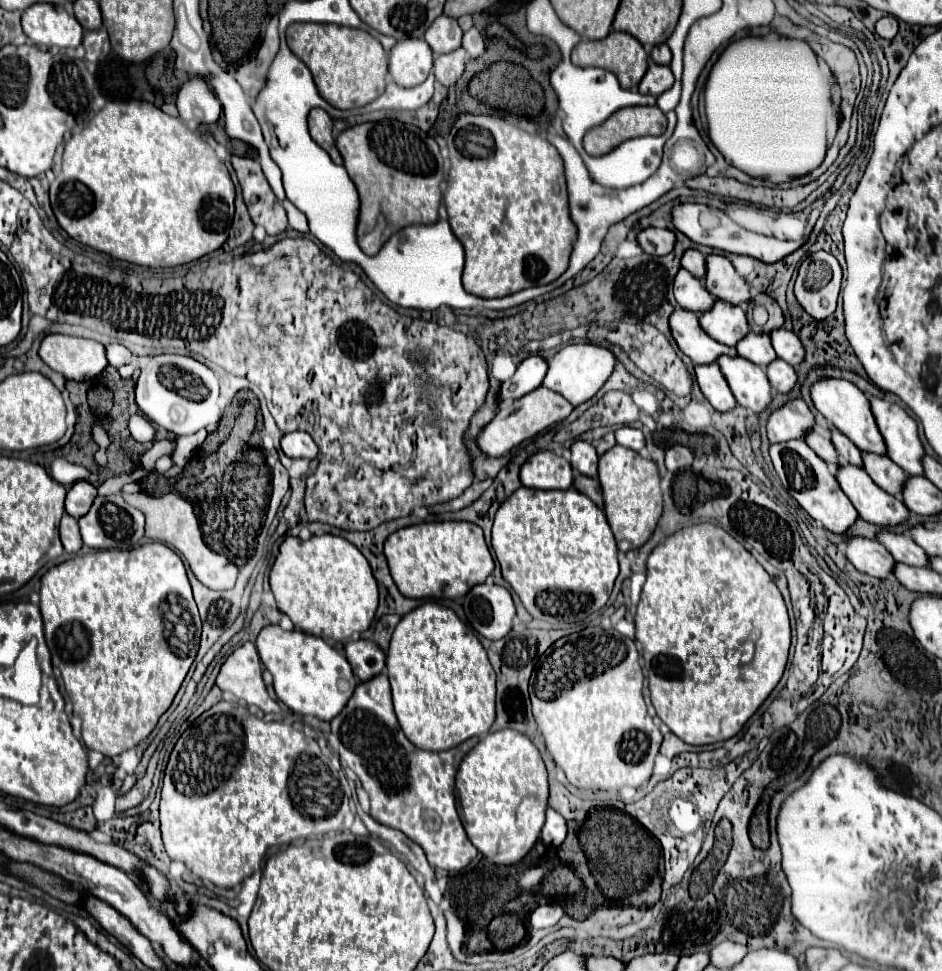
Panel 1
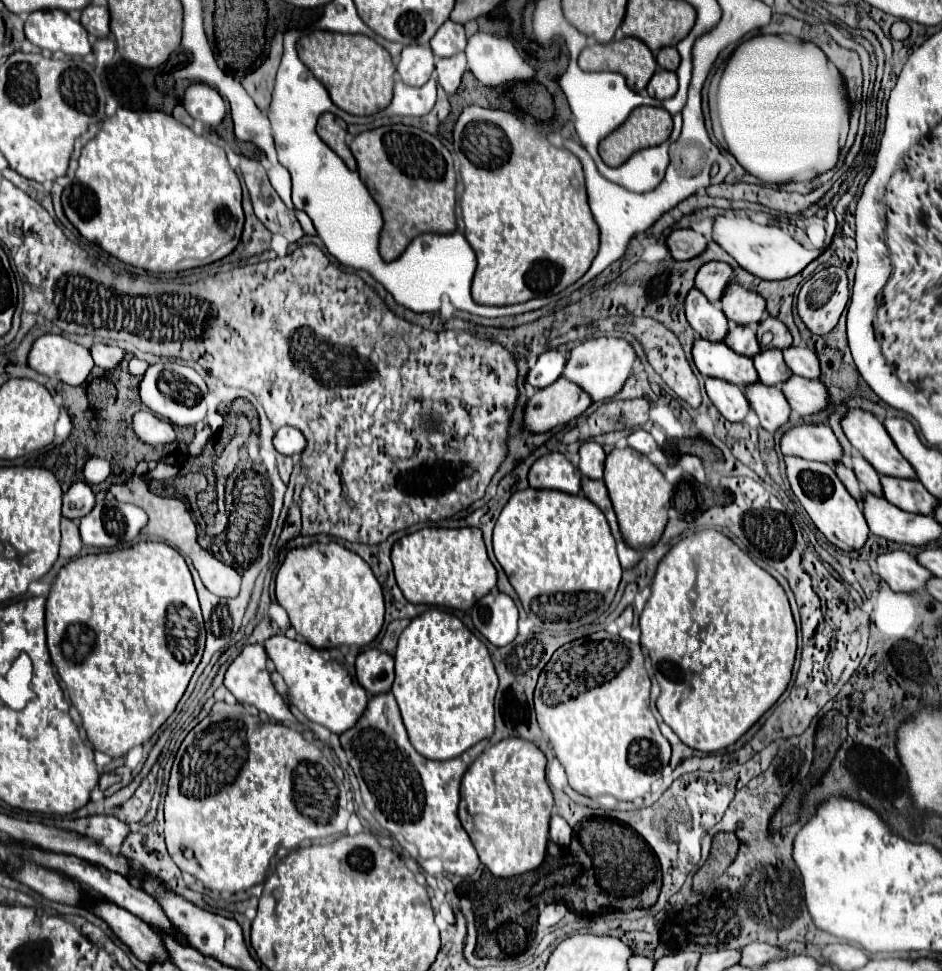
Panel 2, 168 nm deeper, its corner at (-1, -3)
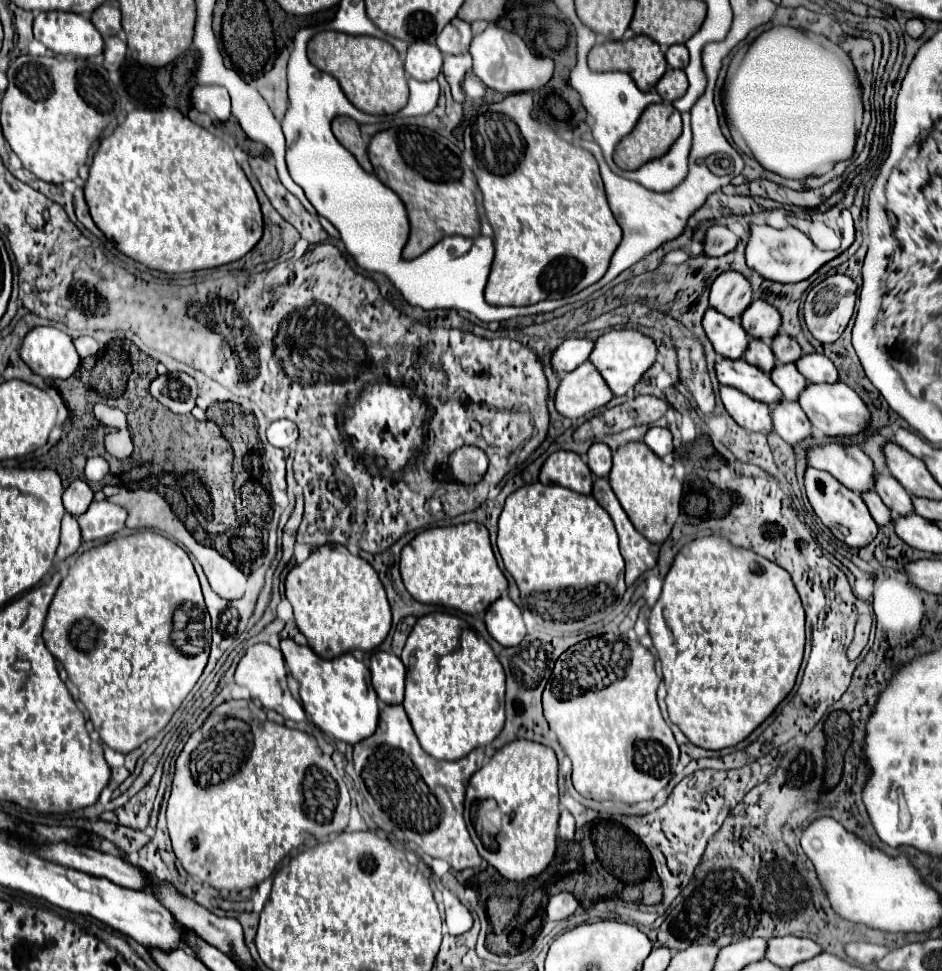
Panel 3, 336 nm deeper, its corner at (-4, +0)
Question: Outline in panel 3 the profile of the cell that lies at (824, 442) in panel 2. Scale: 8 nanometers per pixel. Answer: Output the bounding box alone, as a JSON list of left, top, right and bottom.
[806,443,874,493]

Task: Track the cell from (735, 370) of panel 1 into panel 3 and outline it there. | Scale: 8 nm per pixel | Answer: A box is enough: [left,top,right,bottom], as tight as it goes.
[772,399,810,445]

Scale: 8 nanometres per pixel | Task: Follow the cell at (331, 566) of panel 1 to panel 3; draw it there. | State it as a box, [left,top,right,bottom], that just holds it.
[286,545,392,659]

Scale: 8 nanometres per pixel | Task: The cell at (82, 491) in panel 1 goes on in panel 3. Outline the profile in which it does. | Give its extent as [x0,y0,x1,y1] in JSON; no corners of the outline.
[62,481,94,517]

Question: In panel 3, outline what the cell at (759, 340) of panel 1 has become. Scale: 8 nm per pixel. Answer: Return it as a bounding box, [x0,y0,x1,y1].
[770,363,806,401]

